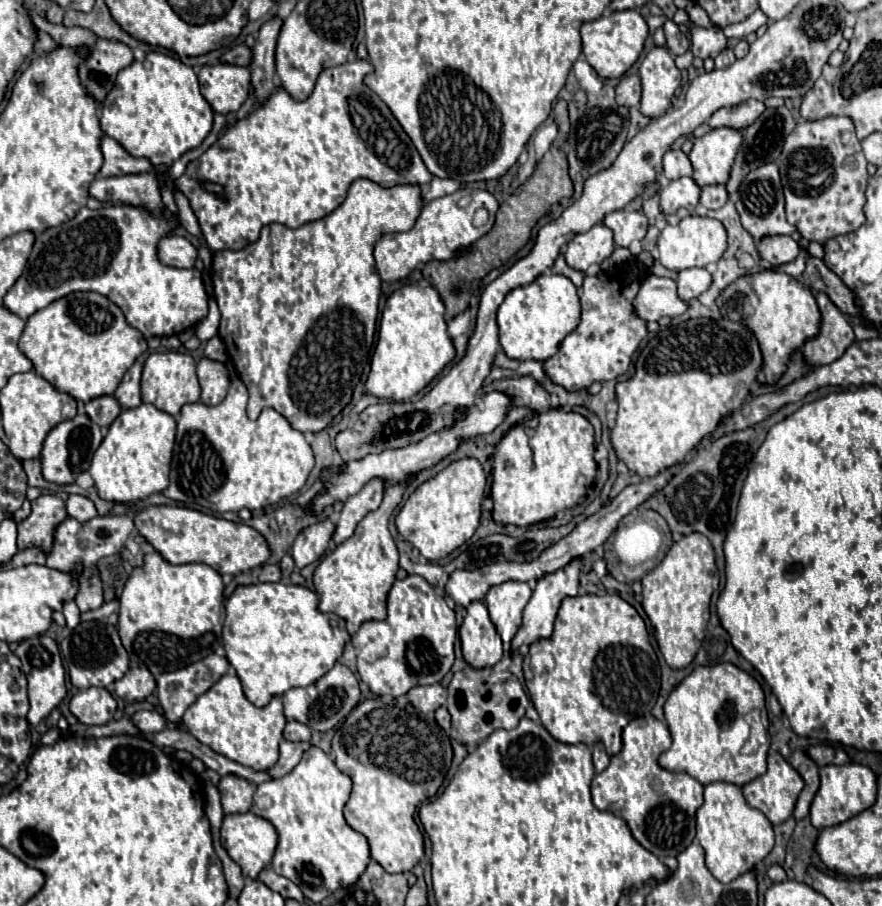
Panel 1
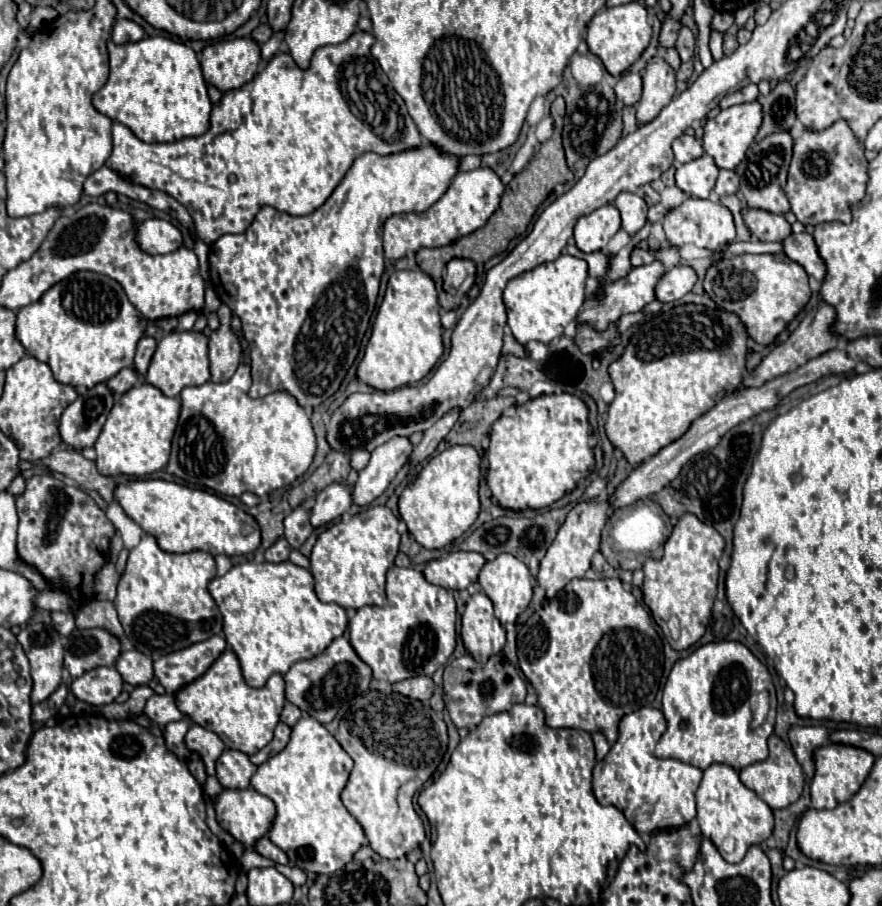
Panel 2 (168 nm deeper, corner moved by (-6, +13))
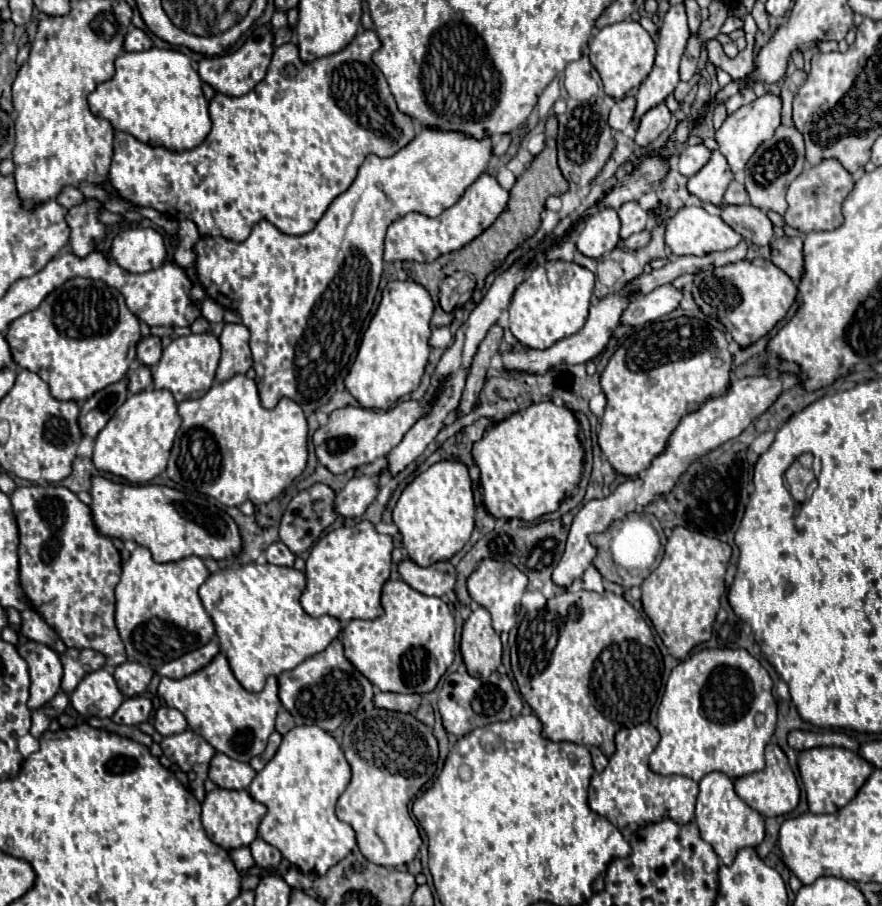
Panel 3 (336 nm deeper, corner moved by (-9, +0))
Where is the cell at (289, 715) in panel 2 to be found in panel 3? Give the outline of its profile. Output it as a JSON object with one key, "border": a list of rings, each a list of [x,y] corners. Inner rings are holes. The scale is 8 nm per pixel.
{"border":[[[280,709],[280,711],[278,711],[278,717],[276,717],[276,731],[278,731],[280,735],[284,735],[284,733],[288,733],[292,727],[294,727],[292,715],[290,715],[286,709]]]}

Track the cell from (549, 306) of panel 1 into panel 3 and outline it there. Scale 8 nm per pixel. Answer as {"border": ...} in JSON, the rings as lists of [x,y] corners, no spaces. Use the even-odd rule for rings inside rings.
{"border":[[[546,259],[528,273],[528,279],[516,289],[510,303],[510,331],[530,349],[548,349],[556,341],[580,331],[588,317],[590,297],[594,291],[594,273],[578,263]]]}

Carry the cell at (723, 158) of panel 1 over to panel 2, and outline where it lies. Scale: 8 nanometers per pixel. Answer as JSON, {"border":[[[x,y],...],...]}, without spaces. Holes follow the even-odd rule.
{"border":[[[749,102],[749,104],[739,104],[727,110],[721,110],[715,118],[707,120],[705,134],[703,134],[703,150],[715,160],[717,168],[733,170],[741,162],[741,158],[745,158],[745,152],[753,144],[753,138],[761,126],[761,118],[763,118],[761,104]]]}

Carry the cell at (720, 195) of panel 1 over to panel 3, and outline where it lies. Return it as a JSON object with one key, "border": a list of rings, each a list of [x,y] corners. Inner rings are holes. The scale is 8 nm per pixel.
{"border":[[[734,179],[734,181],[728,185],[728,189],[726,189],[724,203],[728,203],[728,205],[746,205],[748,201],[750,201],[750,199],[748,199],[748,193],[746,193],[744,185]]]}

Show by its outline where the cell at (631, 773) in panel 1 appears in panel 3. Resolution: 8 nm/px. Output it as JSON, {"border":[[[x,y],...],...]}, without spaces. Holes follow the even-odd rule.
{"border":[[[640,723],[636,727],[624,727],[616,733],[616,753],[610,757],[608,767],[602,773],[592,775],[588,789],[588,805],[594,813],[606,817],[628,839],[638,827],[656,823],[662,819],[674,819],[684,825],[694,819],[694,805],[698,795],[698,783],[680,775],[658,775],[650,771],[648,757],[658,745],[660,735],[654,725]]]}

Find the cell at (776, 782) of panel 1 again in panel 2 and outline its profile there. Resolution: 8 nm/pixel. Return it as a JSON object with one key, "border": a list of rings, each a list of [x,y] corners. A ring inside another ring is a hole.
{"border":[[[775,734],[769,738],[769,758],[763,760],[763,762],[757,762],[757,764],[751,764],[751,766],[743,768],[739,772],[739,776],[741,776],[741,782],[747,788],[751,788],[761,800],[765,800],[773,810],[787,808],[789,804],[797,802],[797,798],[801,796],[803,786],[805,786],[803,768],[797,762],[793,750]]]}

